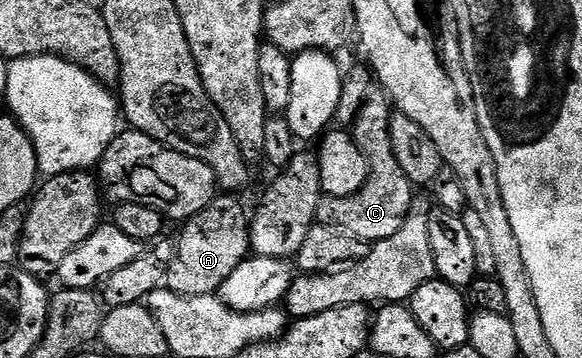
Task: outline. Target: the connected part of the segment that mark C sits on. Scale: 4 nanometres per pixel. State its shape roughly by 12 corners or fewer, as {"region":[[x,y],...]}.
{"region":[[371,94],[352,124],[368,177],[323,197],[317,222],[371,245],[416,198],[392,153],[392,107]]}

